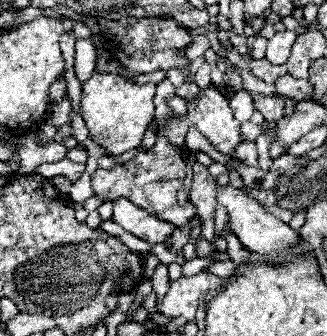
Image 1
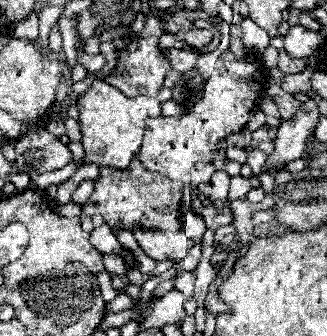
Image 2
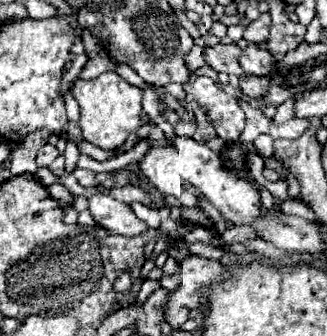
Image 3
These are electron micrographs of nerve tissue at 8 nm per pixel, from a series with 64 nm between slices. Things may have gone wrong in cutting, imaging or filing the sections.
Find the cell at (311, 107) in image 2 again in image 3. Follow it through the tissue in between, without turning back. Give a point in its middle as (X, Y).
(318, 102)

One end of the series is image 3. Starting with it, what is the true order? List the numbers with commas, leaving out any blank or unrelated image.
3, 1, 2

